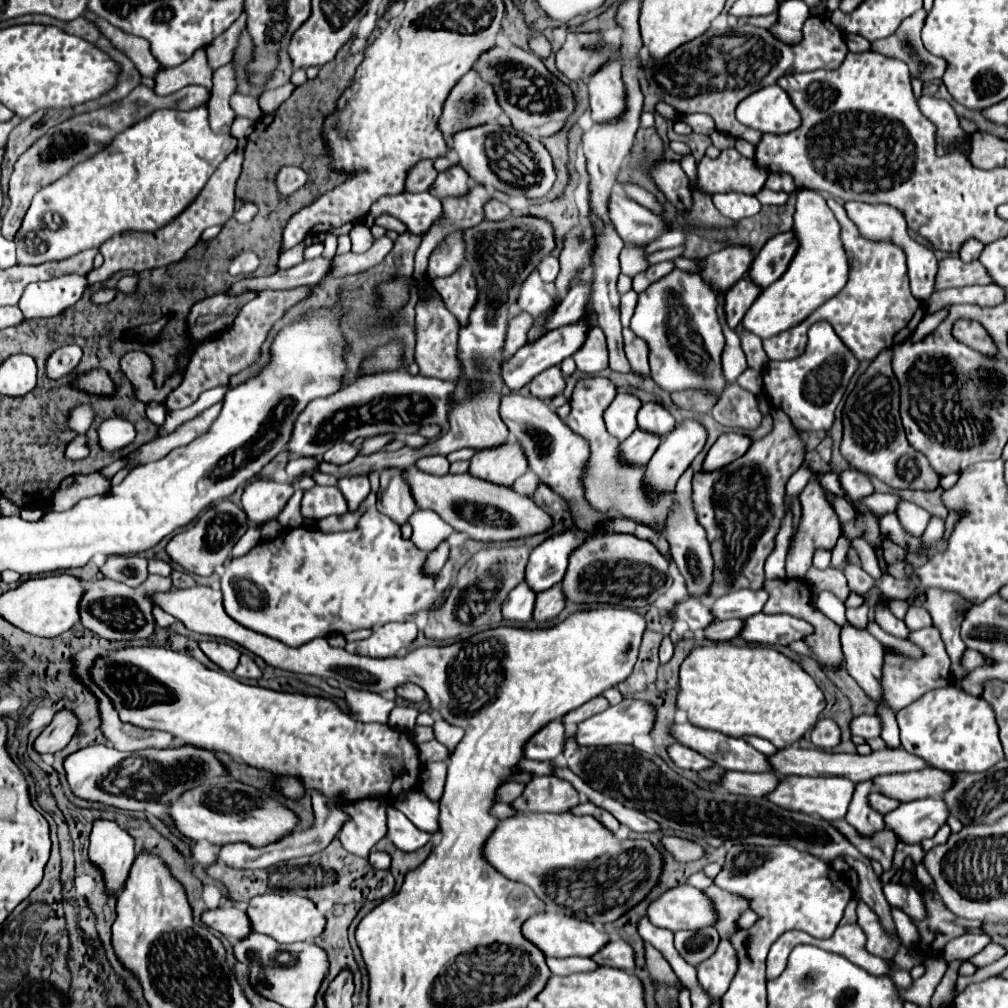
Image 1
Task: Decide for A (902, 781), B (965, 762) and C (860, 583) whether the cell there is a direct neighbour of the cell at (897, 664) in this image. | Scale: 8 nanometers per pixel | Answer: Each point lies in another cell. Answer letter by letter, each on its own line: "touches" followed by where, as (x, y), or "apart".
A: apart
B: touches (924, 695)
C: apart

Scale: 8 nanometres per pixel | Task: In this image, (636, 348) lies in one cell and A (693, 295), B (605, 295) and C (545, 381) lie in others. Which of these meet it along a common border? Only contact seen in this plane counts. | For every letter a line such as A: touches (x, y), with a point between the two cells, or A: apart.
A: touches (646, 344)
B: touches (625, 352)
C: apart

